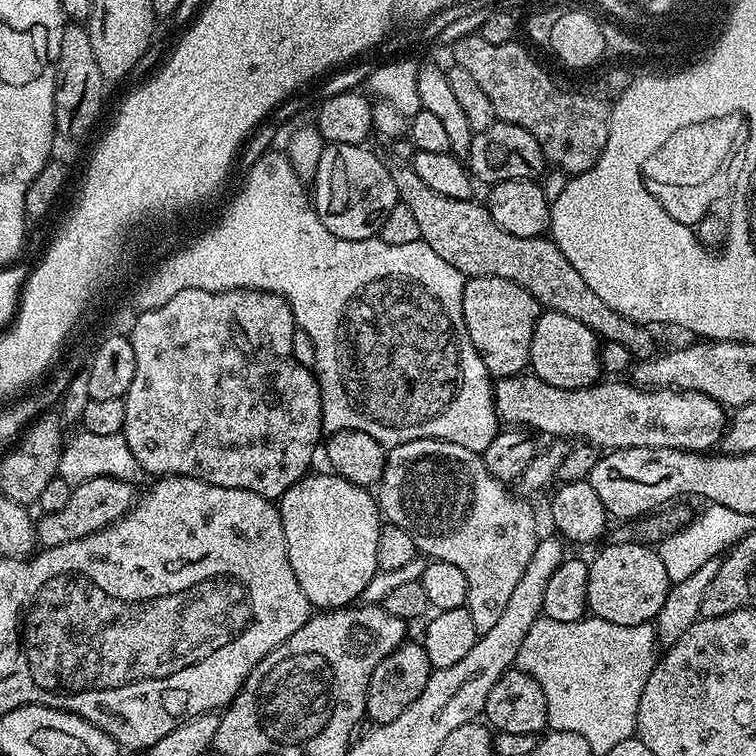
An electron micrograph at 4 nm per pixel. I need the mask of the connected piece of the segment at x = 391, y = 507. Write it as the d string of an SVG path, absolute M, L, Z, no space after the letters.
M418 438L393 444L387 449L378 485L378 503L387 523L402 526L402 530L414 538L417 553L432 560L450 562L450 566L458 566L458 570L466 574L466 607L474 618L477 633L493 629L536 549L538 533L536 516L530 506L532 504L527 499L513 495L505 481L494 478L490 470L486 470L481 453L466 450L466 446L458 446L454 442L434 438Z

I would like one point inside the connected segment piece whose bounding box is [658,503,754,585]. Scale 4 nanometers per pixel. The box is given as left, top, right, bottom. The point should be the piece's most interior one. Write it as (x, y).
(709, 534)

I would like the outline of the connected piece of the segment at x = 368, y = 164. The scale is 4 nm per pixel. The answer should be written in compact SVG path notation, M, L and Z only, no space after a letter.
M328 144L318 162L314 179L314 207L326 230L343 240L373 239L398 202L394 178L390 178L388 173L389 165L383 164L374 153L367 152L366 149L367 147L358 144Z

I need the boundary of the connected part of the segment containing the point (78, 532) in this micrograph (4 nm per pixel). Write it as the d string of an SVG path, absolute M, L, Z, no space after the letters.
M96 477L83 481L73 487L70 502L66 502L62 510L45 512L35 521L37 541L44 548L62 546L66 542L74 542L74 538L86 538L118 522L118 518L127 514L138 499L138 492L132 488L134 487L129 481L112 477Z

